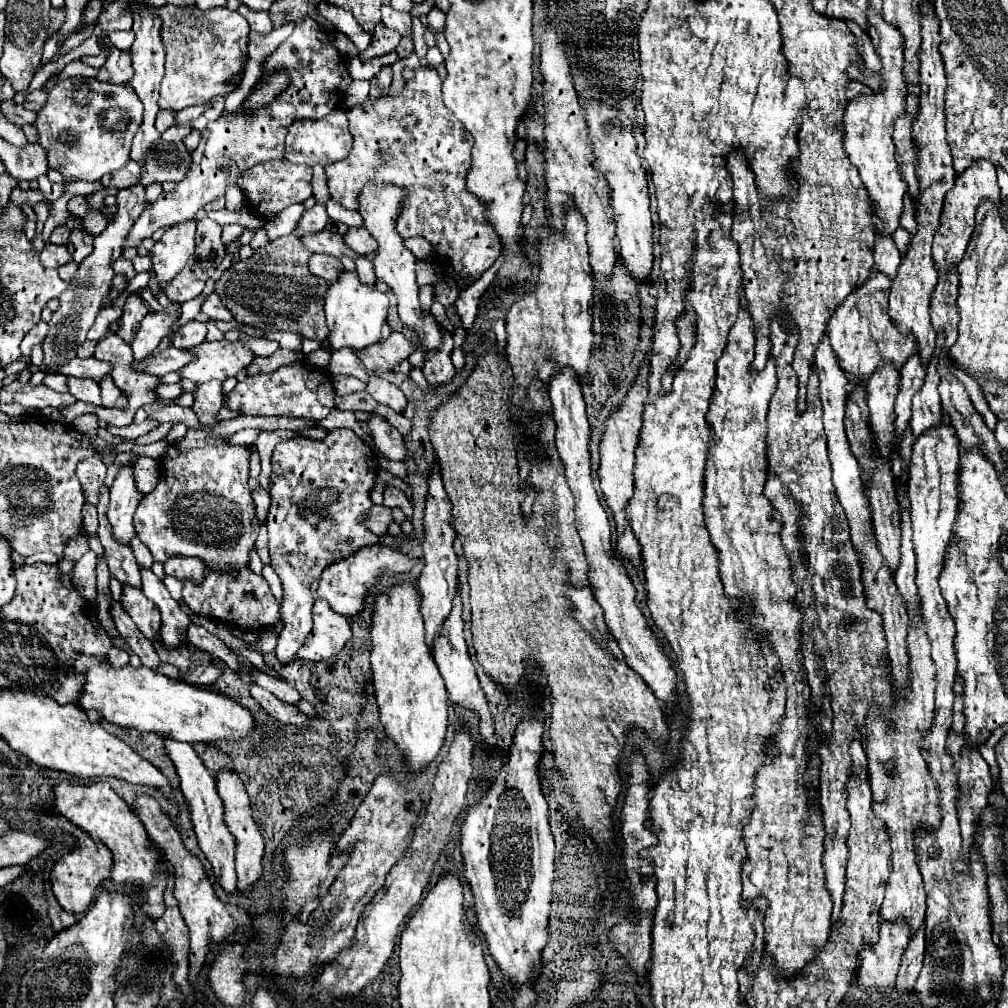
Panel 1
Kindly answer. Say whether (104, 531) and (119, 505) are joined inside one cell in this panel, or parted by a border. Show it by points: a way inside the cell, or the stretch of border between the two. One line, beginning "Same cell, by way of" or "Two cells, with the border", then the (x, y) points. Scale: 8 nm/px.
Two cells, with the border (110, 488), (109, 507), (106, 517), (108, 518), (108, 523), (112, 526), (112, 537), (114, 541), (130, 546)

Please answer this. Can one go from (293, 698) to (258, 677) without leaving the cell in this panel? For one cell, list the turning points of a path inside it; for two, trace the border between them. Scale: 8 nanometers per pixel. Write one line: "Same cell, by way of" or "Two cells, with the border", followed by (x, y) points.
Same cell, by way of (276, 686)

